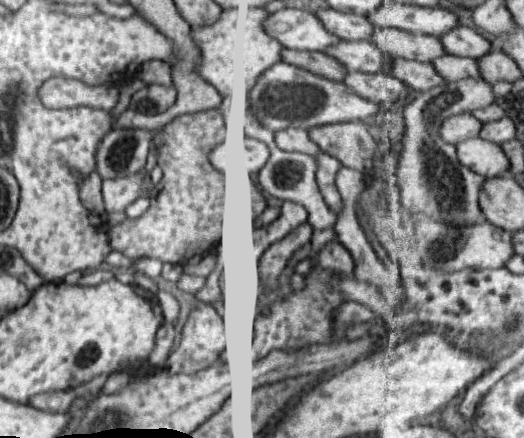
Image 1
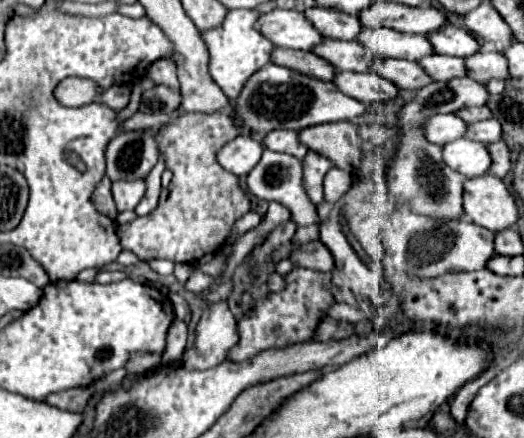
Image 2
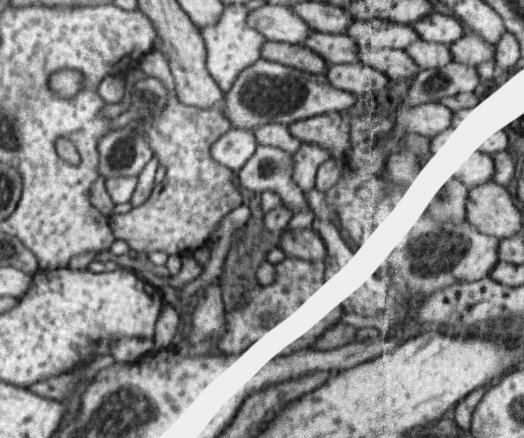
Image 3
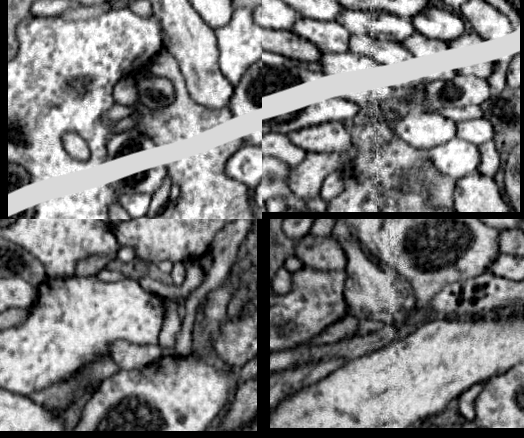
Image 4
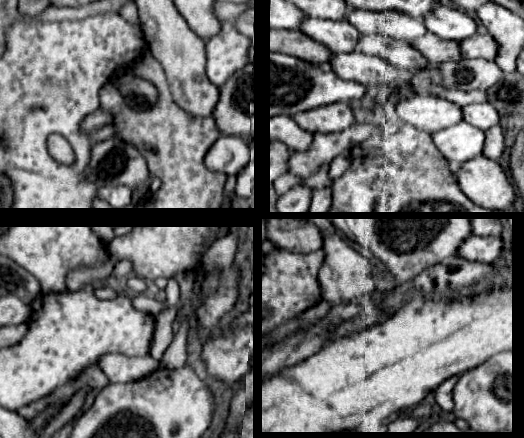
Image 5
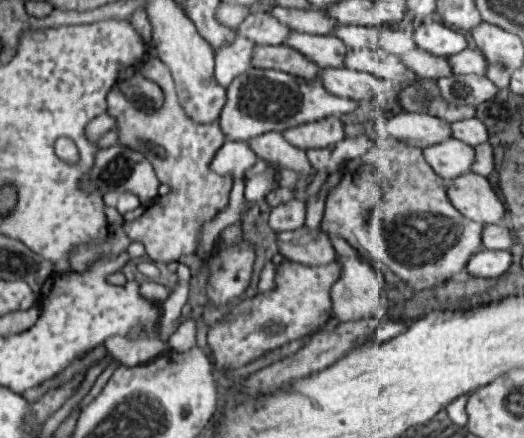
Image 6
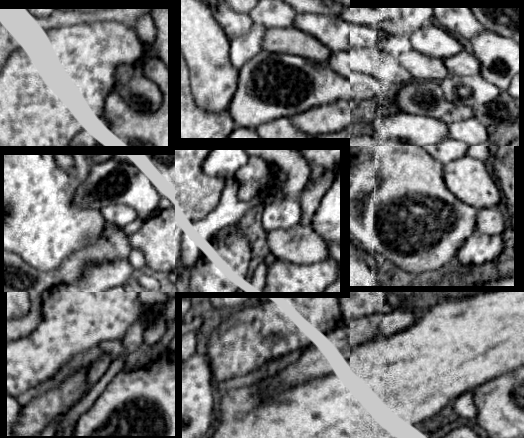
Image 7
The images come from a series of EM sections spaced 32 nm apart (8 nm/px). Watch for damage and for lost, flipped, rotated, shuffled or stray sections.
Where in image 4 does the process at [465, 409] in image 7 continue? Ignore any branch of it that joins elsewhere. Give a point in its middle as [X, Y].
[467, 402]

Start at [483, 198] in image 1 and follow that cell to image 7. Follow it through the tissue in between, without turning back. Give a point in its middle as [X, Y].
[467, 177]

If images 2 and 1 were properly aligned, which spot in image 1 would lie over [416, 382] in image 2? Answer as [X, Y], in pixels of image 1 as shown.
[424, 382]

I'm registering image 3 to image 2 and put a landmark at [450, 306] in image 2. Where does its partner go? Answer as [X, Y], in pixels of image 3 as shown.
[456, 314]

